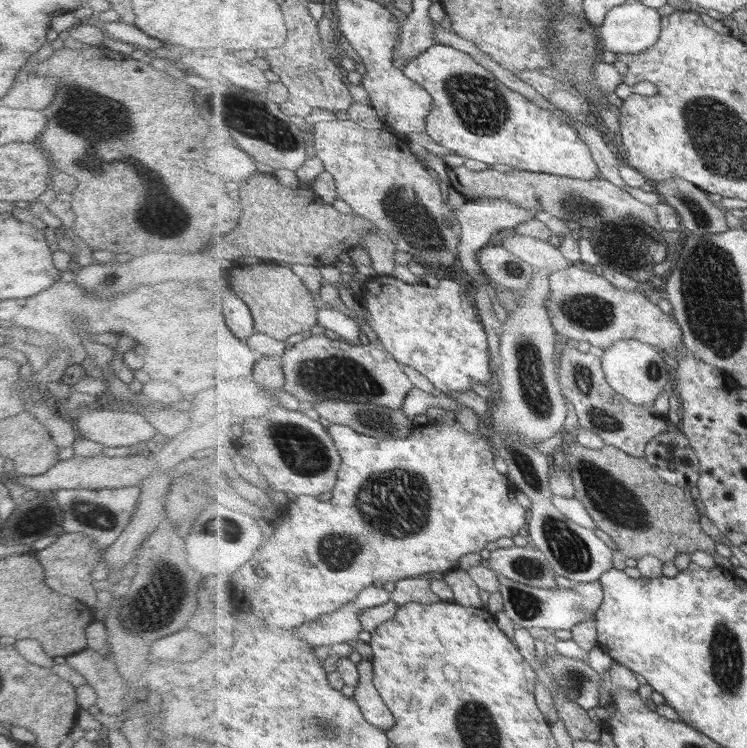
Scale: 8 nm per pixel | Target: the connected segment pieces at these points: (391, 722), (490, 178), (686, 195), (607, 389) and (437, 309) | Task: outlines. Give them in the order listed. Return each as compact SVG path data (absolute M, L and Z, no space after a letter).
M361 659L357 663L357 670L359 670L359 684L355 687L352 698L360 704L370 724L385 731L392 730L397 725L396 717L374 684L373 664Z
M467 165L448 167L449 185L461 193L469 201L482 201L484 198L509 200L521 207L521 210L529 211L532 218L538 210L545 211L557 217L564 223L567 220L575 220L583 227L593 230L599 224L621 220L623 216L641 218L641 222L647 222L662 230L661 224L655 222L655 212L649 205L639 202L628 194L623 188L609 182L605 178L593 180L579 180L576 178L555 176L540 172L529 172L521 169L513 169L508 172L487 168L483 172L475 172Z
M671 177L667 180L656 181L653 184L654 191L667 204L670 204L679 212L681 222L685 226L685 232L691 230L693 234L707 236L709 234L722 234L729 229L727 218L725 218L725 209L721 208L718 203L709 200L709 193L701 190L696 184L689 182L681 177Z
M558 337L562 355L558 359L560 388L564 397L574 407L578 416L578 428L599 434L607 445L611 445L637 458L646 455L649 442L662 432L672 429L671 423L651 405L635 405L609 385L604 372L602 357L589 352L579 352L575 343Z
M379 276L373 282L365 283L365 290L360 295L364 318L351 318L336 309L321 307L318 312L318 325L332 330L343 340L355 342L361 331L365 332L365 326L371 328L380 339L380 342L401 365L407 364L419 370L437 389L438 393L451 394L451 392L473 391L475 384L491 386L493 380L494 365L489 355L489 342L487 332L478 317L477 310L470 304L463 282L445 279L443 282L431 288L421 284L405 284L393 276Z

